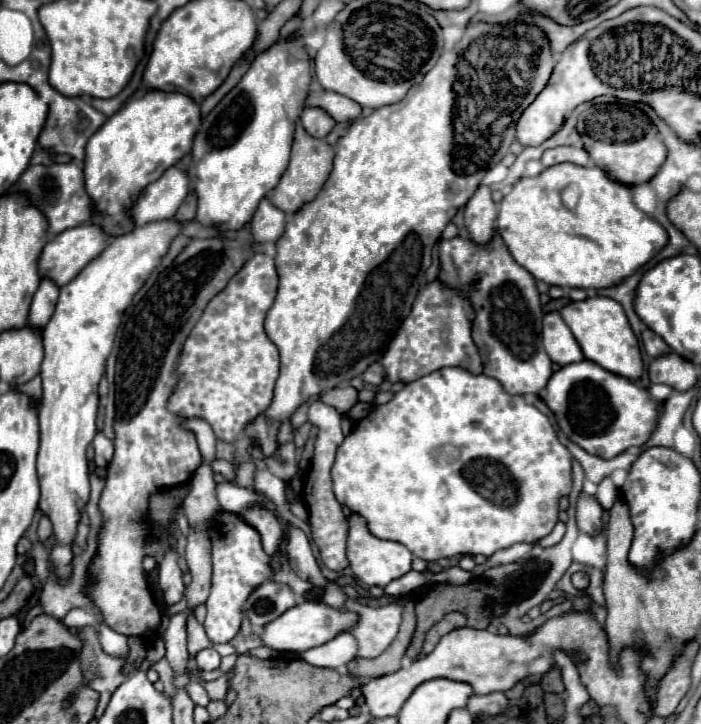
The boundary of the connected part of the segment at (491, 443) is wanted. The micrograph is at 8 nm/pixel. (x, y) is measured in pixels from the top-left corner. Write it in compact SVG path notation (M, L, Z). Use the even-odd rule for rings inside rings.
M442 367L422 379L408 383L402 391L394 395L386 405L378 405L364 419L354 423L350 435L344 437L344 443L338 447L336 461L332 465L332 483L334 495L340 505L348 507L352 513L358 513L366 519L368 531L378 539L390 539L406 545L412 555L426 561L438 561L454 555L494 555L500 549L506 549L514 543L534 543L546 537L558 521L558 501L570 493L572 487L572 457L568 449L558 441L556 431L552 429L548 417L540 413L534 405L528 405L522 395L510 395L502 389L500 381L488 375L472 375L462 367Z

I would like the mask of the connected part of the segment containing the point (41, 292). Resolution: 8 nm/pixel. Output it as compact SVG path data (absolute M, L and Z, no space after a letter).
M42 279L42 283L34 295L32 307L30 307L30 317L28 317L30 325L42 329L48 323L48 319L54 313L54 305L58 301L58 291L60 291L60 287L54 285L54 281Z

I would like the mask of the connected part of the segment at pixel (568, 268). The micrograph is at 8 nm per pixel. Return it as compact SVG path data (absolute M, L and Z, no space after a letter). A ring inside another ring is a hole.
M570 163L552 165L536 177L520 179L500 203L496 227L516 263L528 269L536 279L548 285L578 289L620 285L668 243L666 229L634 205L632 189L628 185L612 181L598 167L580 167Z

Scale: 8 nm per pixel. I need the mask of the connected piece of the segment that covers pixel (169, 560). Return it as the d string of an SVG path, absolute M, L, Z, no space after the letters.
M166 549L160 565L158 565L158 585L162 589L166 605L174 605L184 595L184 583L182 583L182 571L178 567L178 553L176 549Z

